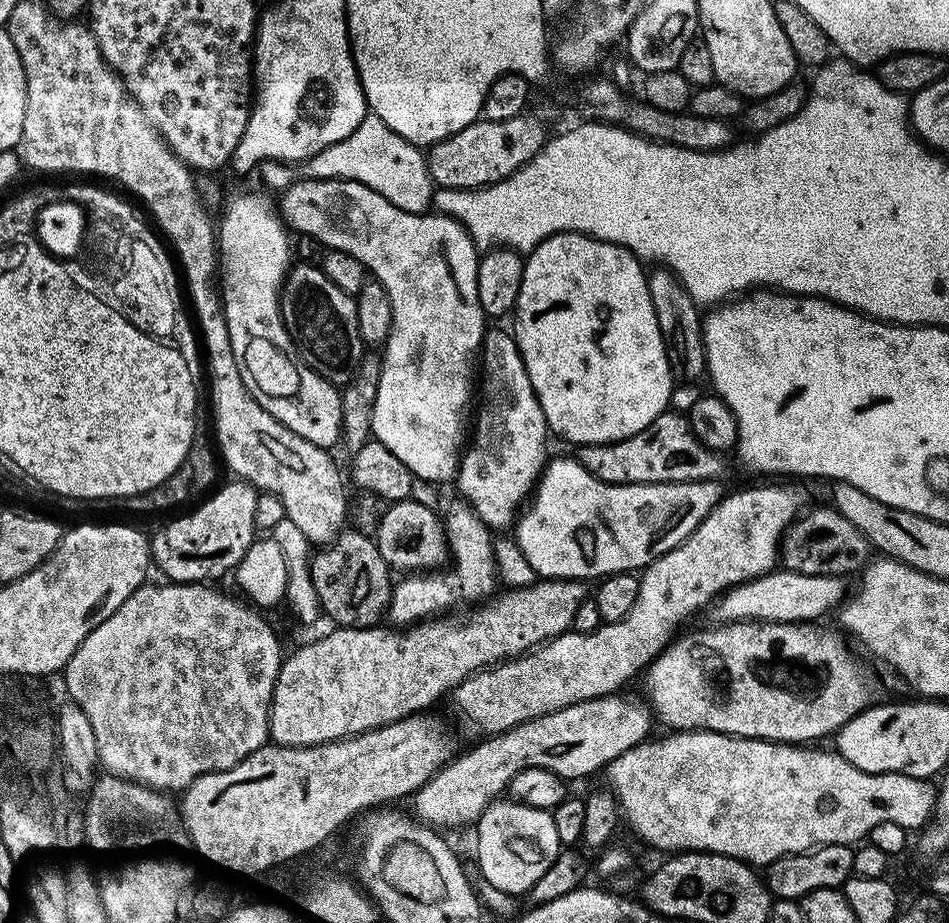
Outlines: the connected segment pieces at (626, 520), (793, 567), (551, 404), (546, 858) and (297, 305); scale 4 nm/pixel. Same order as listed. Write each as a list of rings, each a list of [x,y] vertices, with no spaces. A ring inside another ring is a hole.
[[[568,458],[568,460],[549,459],[534,489],[534,495],[531,497],[530,505],[532,504],[532,509],[528,513],[525,511],[515,525],[515,528],[517,528],[516,533],[514,533],[514,539],[519,544],[520,550],[525,555],[530,566],[533,567],[537,577],[540,578],[578,580],[581,582],[592,580],[591,582],[596,582],[605,576],[612,575],[614,572],[635,573],[637,570],[647,568],[649,564],[654,563],[662,554],[666,554],[670,550],[677,548],[702,523],[706,518],[706,514],[710,514],[710,510],[714,510],[714,506],[722,498],[722,491],[720,492],[720,488],[716,483],[715,479],[710,479],[692,480],[688,484],[657,484],[655,486],[645,486],[643,484],[607,484],[598,478],[594,478],[594,474],[587,472],[574,458]]]
[[[825,506],[825,508],[816,508],[813,512],[805,511],[803,515],[792,521],[784,538],[780,542],[780,551],[778,560],[787,571],[797,572],[798,574],[806,574],[807,576],[839,576],[848,578],[851,572],[859,573],[861,569],[869,563],[870,545],[868,539],[858,531],[853,524],[846,518],[842,518],[842,514],[838,514],[835,508]]]
[[[557,232],[545,238],[539,246],[527,253],[522,274],[522,286],[516,299],[514,317],[516,316],[516,332],[514,339],[522,362],[526,366],[526,374],[534,386],[534,394],[542,406],[542,414],[548,423],[548,431],[553,437],[561,436],[569,440],[572,446],[581,444],[612,444],[615,440],[625,440],[638,430],[646,430],[654,418],[669,411],[672,403],[674,379],[673,361],[668,359],[668,348],[664,345],[662,330],[658,330],[658,314],[654,314],[654,302],[650,302],[648,276],[644,272],[645,265],[633,252],[623,248],[621,244],[612,244],[608,240],[595,240],[583,232]]]
[[[504,799],[489,804],[474,825],[476,860],[485,883],[494,886],[497,892],[516,894],[522,886],[531,888],[546,874],[560,857],[562,845],[551,811]]]
[[[304,264],[288,272],[282,292],[280,314],[293,345],[323,380],[337,386],[347,384],[366,355],[366,345],[358,334],[355,299],[338,290],[319,267],[307,268]]]

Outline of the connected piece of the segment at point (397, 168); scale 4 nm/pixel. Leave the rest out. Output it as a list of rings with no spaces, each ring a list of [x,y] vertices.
[[[375,114],[365,115],[363,122],[350,134],[350,138],[342,138],[334,146],[322,150],[316,156],[303,161],[303,175],[318,180],[357,180],[366,186],[370,186],[378,194],[382,194],[394,206],[398,206],[407,212],[424,212],[427,204],[434,200],[434,185],[432,175],[428,172],[426,156],[417,145],[411,144],[406,138],[402,138],[386,122],[382,122]]]

